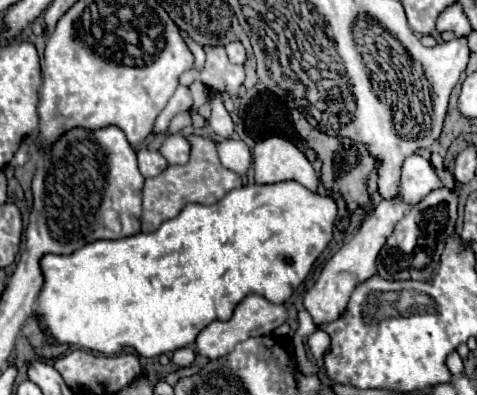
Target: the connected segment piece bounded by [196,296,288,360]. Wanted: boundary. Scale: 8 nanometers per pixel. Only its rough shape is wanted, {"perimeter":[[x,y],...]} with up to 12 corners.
{"perimeter":[[246,296],[230,320],[214,320],[196,352],[222,358],[252,336],[268,336],[288,312],[262,296]]}

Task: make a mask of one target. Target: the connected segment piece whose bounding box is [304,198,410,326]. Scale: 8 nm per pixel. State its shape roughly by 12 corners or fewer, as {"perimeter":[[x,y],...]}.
{"perimeter":[[382,200],[304,294],[314,324],[334,322],[410,206]]}

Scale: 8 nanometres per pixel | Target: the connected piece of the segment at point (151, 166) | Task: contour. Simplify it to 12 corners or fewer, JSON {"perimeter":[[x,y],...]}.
{"perimeter":[[144,148],[138,166],[144,178],[162,174],[168,168],[160,152]]}

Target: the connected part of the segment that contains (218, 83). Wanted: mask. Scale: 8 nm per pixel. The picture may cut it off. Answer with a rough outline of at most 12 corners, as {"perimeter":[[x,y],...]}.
{"perimeter":[[204,46],[206,64],[180,76],[182,86],[202,82],[210,92],[240,96],[244,66],[224,46]]}

